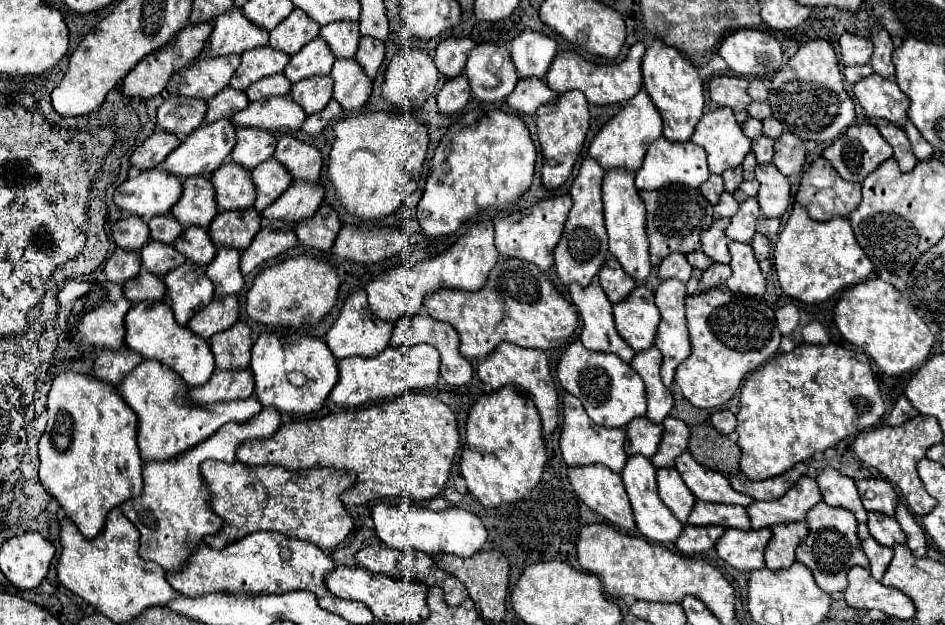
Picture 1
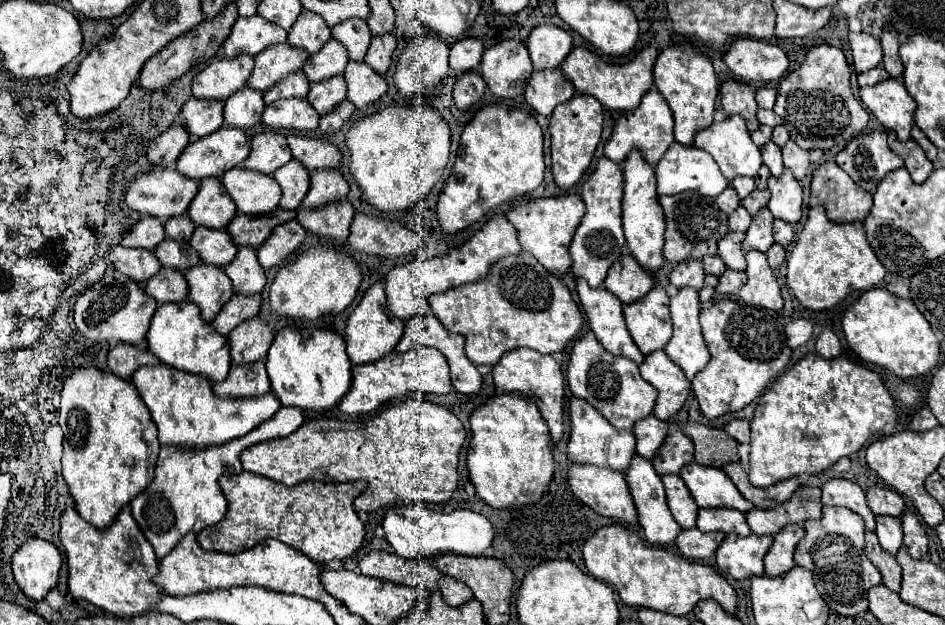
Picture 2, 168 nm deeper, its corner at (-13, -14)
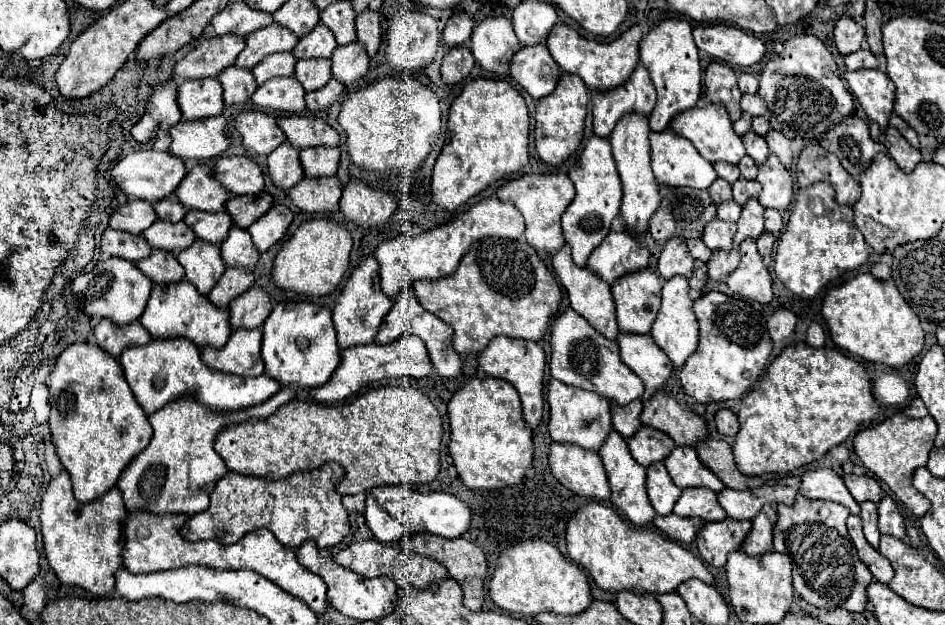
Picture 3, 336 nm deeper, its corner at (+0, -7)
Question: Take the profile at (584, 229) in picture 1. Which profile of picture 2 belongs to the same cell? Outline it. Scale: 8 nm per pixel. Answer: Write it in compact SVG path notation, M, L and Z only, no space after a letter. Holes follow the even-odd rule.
M605 156L599 158L595 172L583 184L581 198L587 206L587 212L575 230L571 242L571 258L573 258L573 274L585 278L591 288L603 286L607 270L625 250L625 236L621 224L621 200L623 200L623 172L617 164L611 164Z

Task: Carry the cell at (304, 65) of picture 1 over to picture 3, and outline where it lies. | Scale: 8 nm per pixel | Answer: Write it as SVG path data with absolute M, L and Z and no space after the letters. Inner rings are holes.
M316 25L308 35L304 35L294 47L292 55L296 59L328 59L336 49L336 39L326 25Z

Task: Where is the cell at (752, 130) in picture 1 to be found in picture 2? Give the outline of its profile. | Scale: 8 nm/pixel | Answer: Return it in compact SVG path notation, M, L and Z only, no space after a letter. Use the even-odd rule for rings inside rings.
M759 126L755 132L751 132L751 140L753 140L757 146L763 146L765 142L771 140L771 128Z

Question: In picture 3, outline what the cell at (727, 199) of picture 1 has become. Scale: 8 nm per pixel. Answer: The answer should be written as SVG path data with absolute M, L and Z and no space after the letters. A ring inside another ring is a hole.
M726 201L718 205L718 219L722 221L738 221L740 219L740 205L736 201Z

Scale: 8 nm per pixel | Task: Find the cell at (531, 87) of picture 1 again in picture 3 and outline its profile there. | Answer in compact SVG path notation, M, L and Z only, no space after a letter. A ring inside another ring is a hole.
M538 45L532 49L520 49L514 55L510 75L534 101L538 101L554 91L562 71L546 45Z

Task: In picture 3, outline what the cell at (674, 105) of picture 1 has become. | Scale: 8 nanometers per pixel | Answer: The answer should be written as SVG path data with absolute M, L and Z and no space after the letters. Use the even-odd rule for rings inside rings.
M666 19L658 23L642 41L640 41L640 61L648 69L652 83L658 93L656 109L650 115L650 129L652 131L666 131L670 121L692 107L702 91L702 71L700 71L700 57L698 47L692 39L692 27L684 19Z

